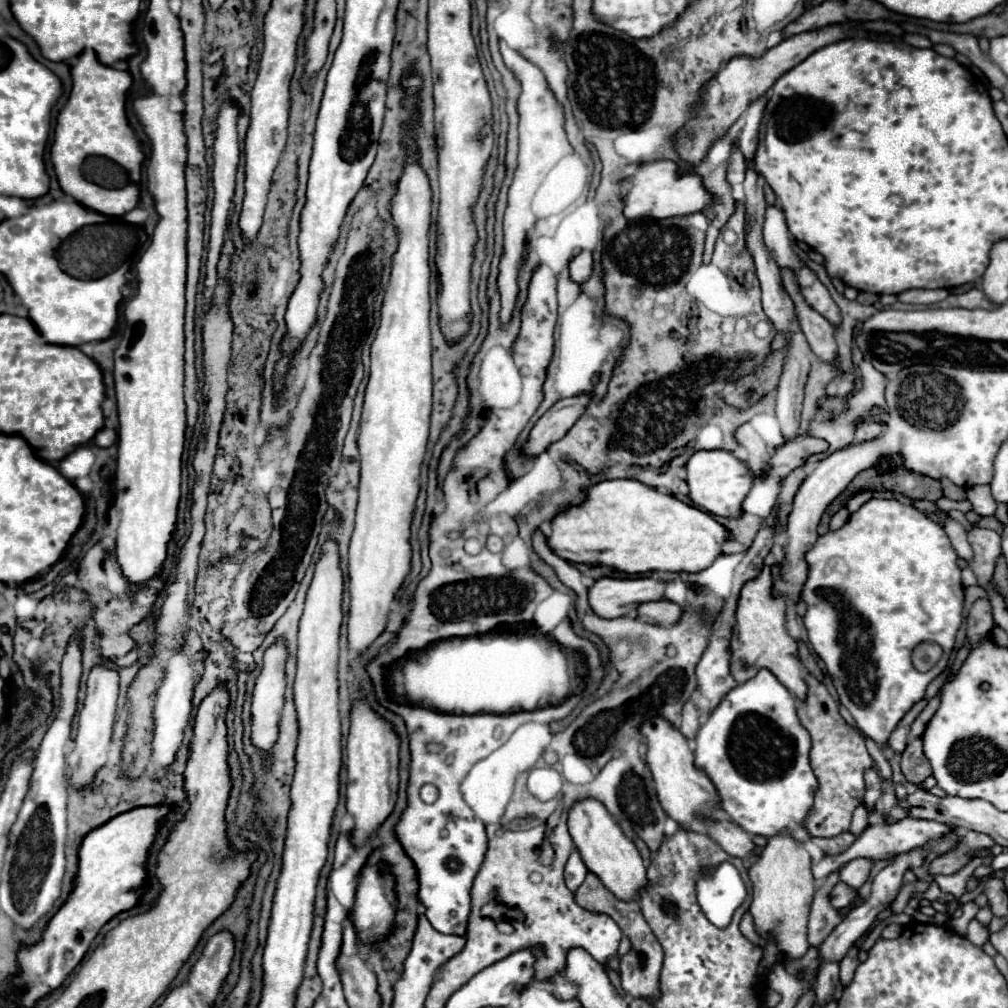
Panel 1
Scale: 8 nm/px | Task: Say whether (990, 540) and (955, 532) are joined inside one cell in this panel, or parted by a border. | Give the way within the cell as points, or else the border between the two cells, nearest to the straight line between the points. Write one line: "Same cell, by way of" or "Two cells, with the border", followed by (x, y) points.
Two cells, with the border (968, 532), (967, 537), (969, 540), (969, 545), (971, 545), (972, 549), (972, 560), (968, 561)

